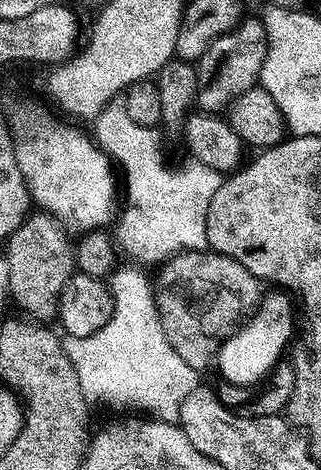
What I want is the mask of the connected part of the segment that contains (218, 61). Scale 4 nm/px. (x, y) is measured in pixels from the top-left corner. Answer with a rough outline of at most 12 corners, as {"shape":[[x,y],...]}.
{"shape":[[238,21],[198,60],[196,102],[223,111],[259,83],[268,37]]}

